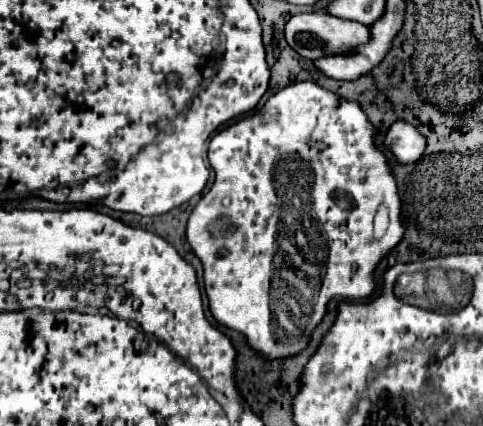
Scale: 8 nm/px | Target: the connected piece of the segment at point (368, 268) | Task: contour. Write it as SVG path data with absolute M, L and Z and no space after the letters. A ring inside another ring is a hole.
M303 81L303 83L293 83L293 85L277 91L275 95L271 95L267 99L267 103L261 109L257 109L255 113L249 113L249 115L241 117L239 121L227 125L225 129L219 131L219 135L215 135L211 139L209 163L215 169L215 183L209 189L209 193L203 195L203 199L193 207L189 221L187 221L185 237L187 237L193 253L203 263L205 291L209 297L211 315L215 317L215 321L219 325L225 325L229 329L239 331L241 335L245 335L249 347L253 351L257 351L265 361L275 361L275 359L285 361L285 359L293 357L297 351L307 349L309 337L311 337L313 329L317 327L317 323L321 321L321 317L325 315L327 303L331 299L355 301L355 299L365 299L365 297L373 295L373 291L375 291L373 271L375 271L377 263L383 259L383 255L387 255L393 247L399 245L399 239L403 239L405 227L401 221L401 197L397 193L397 181L395 181L395 175L391 173L389 159L385 157L385 153L375 143L375 135L377 135L377 127L371 125L371 121L367 119L365 111L361 109L361 105L357 101L347 101L347 99L319 87L317 83ZM381 203L385 203L389 207L389 219L391 221L389 221L387 233L381 239L375 239L373 237L373 217L375 217L377 207ZM299 215L301 215L301 219L311 219L311 221L315 219L315 223L299 223ZM213 217L227 217L227 221L233 223L237 229L229 237L213 237L209 233Z

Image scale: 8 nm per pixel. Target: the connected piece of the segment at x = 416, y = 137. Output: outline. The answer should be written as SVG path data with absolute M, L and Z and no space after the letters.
M397 121L389 127L385 143L399 163L413 163L423 155L427 147L427 139L419 135L419 131L411 123L405 121Z

